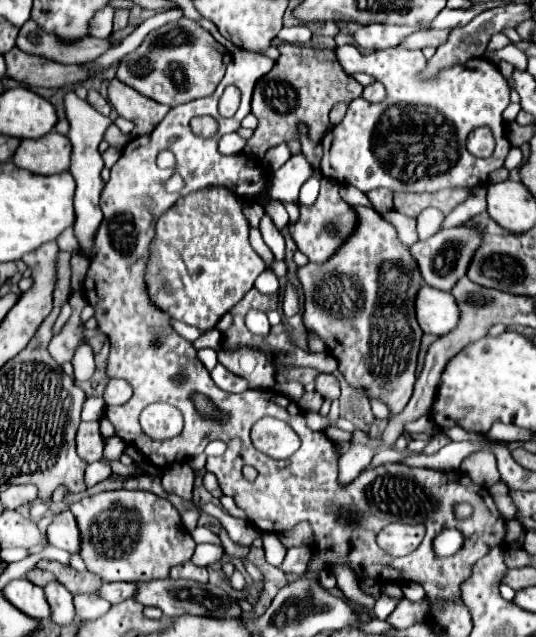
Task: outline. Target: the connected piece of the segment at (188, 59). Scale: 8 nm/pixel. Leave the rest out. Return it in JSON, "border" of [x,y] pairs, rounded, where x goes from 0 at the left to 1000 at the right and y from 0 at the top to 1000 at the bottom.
{"border":[[[338,28],[330,38],[312,38],[297,47],[278,50],[267,69],[226,94],[218,122],[267,151],[326,170],[334,163],[394,151],[394,144],[401,144],[424,107],[420,82],[424,75],[412,72],[364,31]]]}

